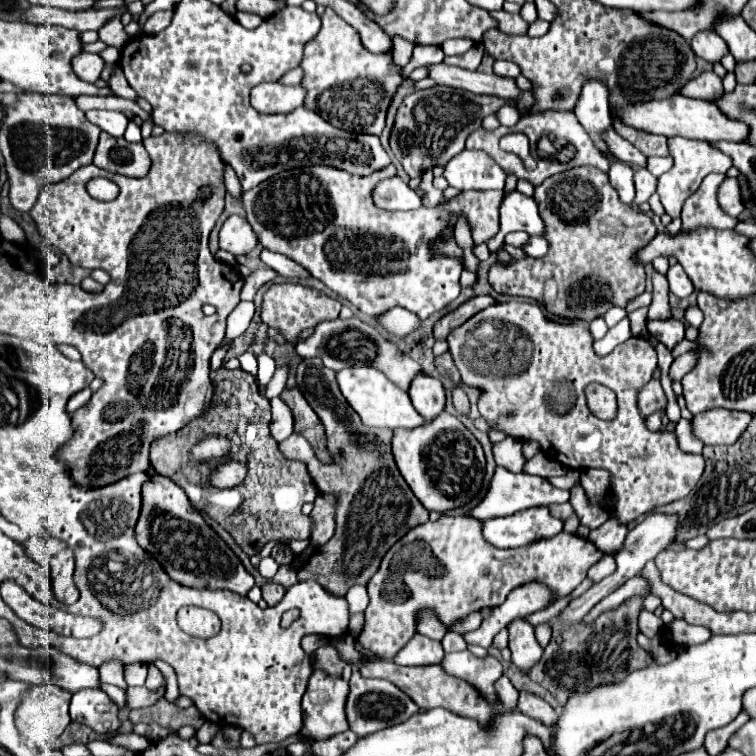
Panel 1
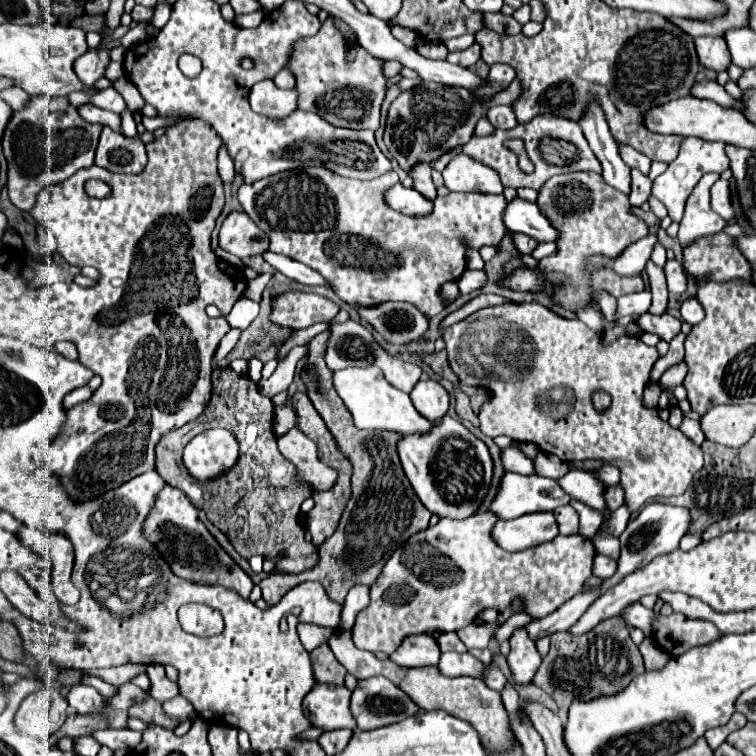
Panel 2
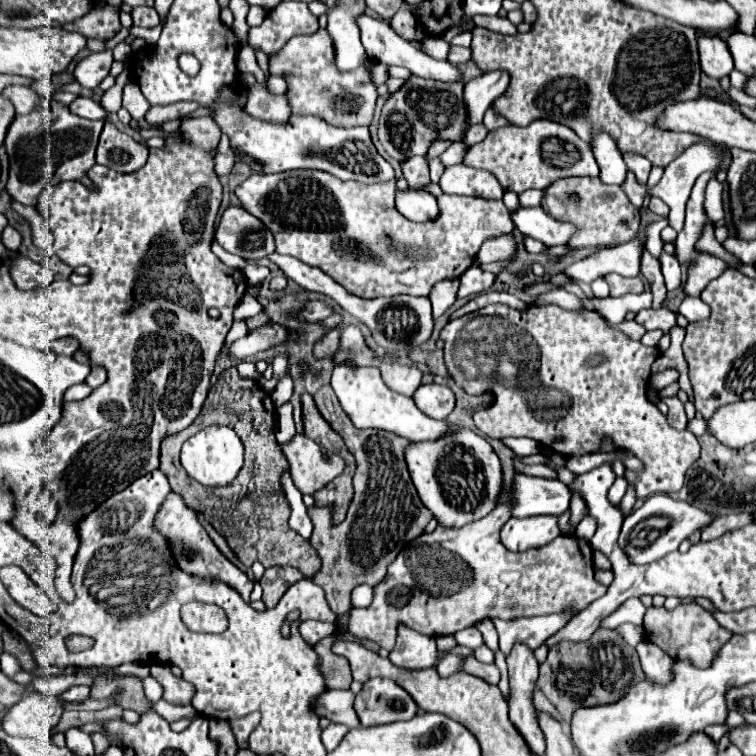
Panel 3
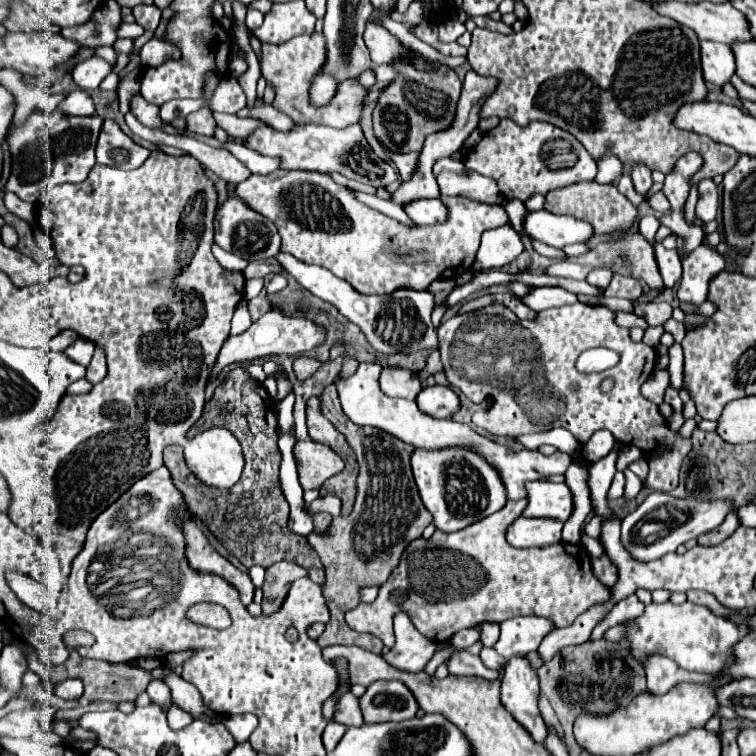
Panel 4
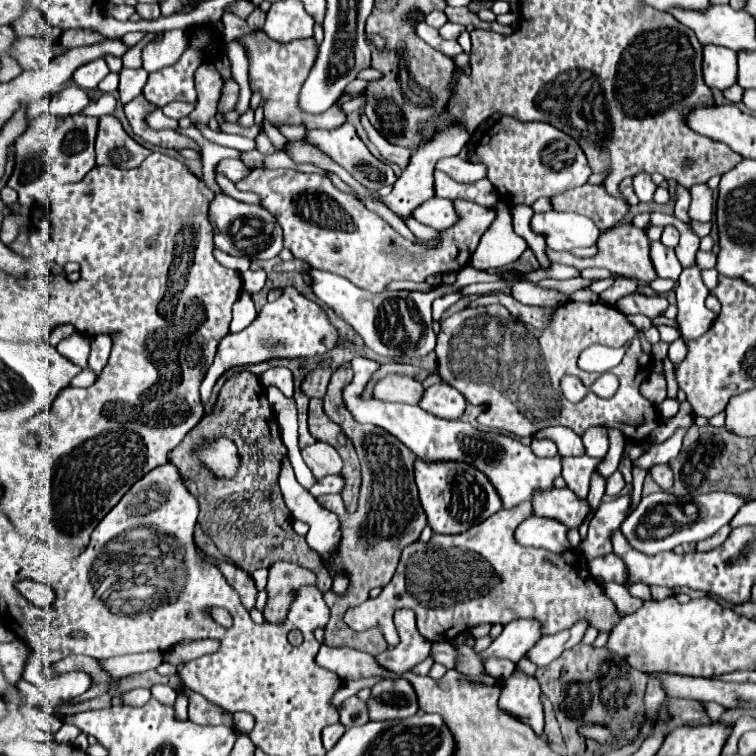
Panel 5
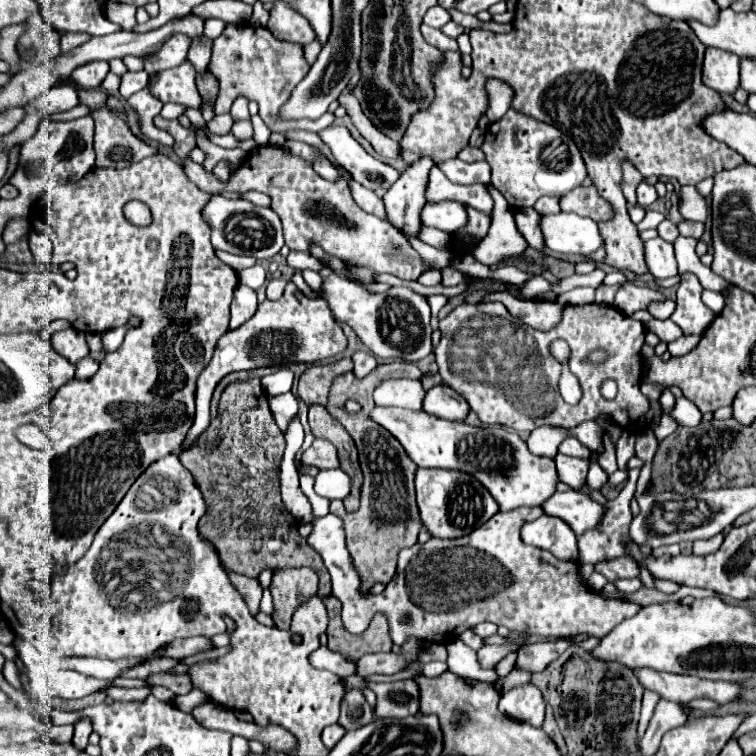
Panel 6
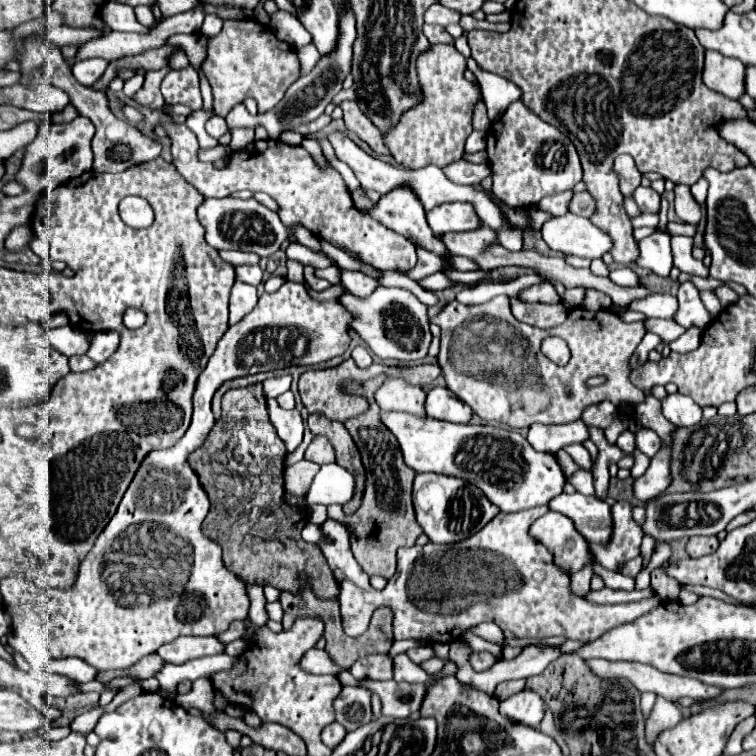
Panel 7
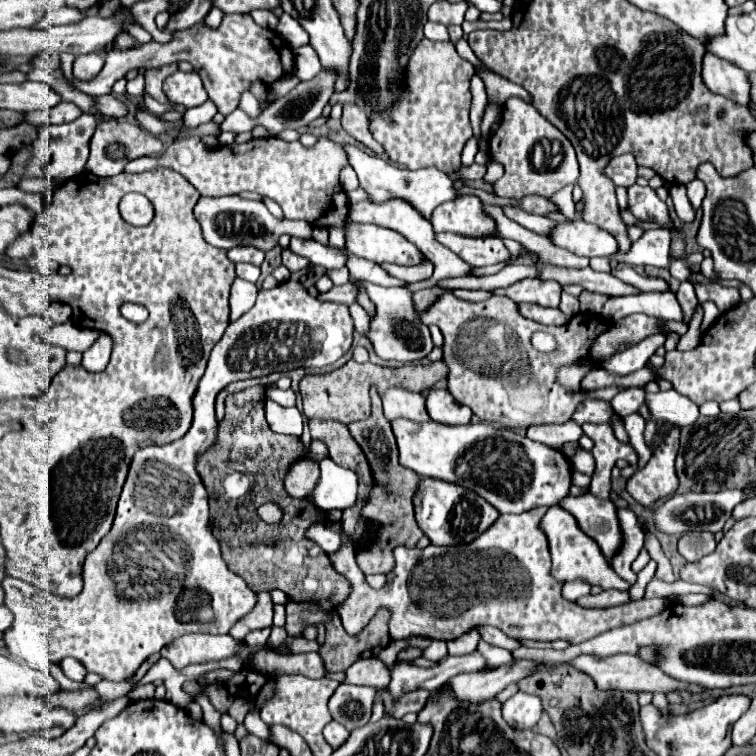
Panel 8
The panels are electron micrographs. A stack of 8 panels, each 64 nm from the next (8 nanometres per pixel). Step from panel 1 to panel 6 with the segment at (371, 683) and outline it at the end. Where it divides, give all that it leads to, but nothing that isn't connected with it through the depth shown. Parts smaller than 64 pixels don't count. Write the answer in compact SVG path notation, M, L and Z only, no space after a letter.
M414 680L370 684L376 692L374 714L378 718L406 718L418 712L420 692Z

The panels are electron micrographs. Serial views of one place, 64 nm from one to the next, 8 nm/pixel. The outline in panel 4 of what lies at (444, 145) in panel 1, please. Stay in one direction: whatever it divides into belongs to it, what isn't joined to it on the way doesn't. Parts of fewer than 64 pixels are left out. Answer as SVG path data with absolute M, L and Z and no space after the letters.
M396 62L394 66L398 70L398 76L386 90L382 90L372 116L374 132L380 144L390 152L420 152L428 134L440 132L452 124L462 82L448 66L442 66L436 74L418 72L408 62Z

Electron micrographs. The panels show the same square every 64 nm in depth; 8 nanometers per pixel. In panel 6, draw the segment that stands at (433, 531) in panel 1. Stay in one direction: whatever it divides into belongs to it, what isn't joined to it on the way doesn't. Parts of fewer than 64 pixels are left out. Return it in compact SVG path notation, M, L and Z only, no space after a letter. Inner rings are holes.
M294 420L286 432L286 452L280 466L282 502L300 522L312 524L308 544L322 556L332 576L332 594L342 602L342 622L348 632L362 634L372 622L372 616L380 612L388 618L390 638L396 646L408 636L448 644L448 640L458 638L464 630L474 628L480 622L494 622L496 626L528 634L536 632L538 636L578 636L588 632L604 638L616 624L640 610L634 602L602 598L582 582L576 562L560 562L550 552L526 546L520 540L522 524L536 520L542 514L538 506L498 512L486 524L458 540L430 538L426 544L404 548L398 558L398 572L384 592L378 596L370 592L362 596L360 578L346 552L342 520L334 514L314 516L310 500L300 490L294 458L302 440L302 426ZM466 584L470 586L466 588ZM404 616L410 616L408 624L402 622Z

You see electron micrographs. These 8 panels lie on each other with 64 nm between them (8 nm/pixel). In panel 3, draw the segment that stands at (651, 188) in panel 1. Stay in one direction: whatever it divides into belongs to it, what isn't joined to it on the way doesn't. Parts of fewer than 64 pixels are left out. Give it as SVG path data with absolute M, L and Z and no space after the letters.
M628 172L628 178L626 178L622 190L626 192L626 196L630 198L630 202L632 202L636 208L642 206L644 198L646 198L646 184L640 184L640 182L636 180L634 172Z

